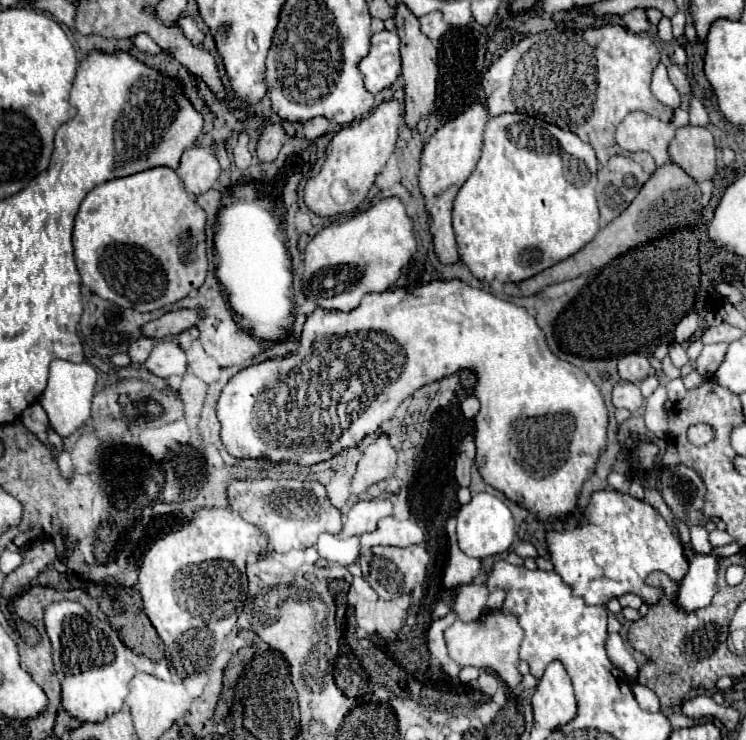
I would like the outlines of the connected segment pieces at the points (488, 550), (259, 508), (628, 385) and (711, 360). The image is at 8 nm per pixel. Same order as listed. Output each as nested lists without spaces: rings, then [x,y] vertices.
[[[486,492],[472,496],[472,500],[460,508],[456,520],[458,520],[458,546],[460,546],[460,550],[472,558],[478,558],[478,560],[482,560],[486,556],[496,556],[496,554],[508,552],[508,548],[516,536],[512,512],[504,504],[504,500],[500,500],[492,494],[486,494]]]
[[[232,478],[228,482],[228,502],[244,520],[256,524],[270,536],[270,548],[278,554],[294,548],[304,550],[316,544],[322,532],[336,534],[342,530],[342,514],[328,500],[326,488],[316,480],[278,480],[278,478]]]
[[[622,382],[622,384],[614,386],[612,404],[616,408],[626,408],[630,412],[640,410],[644,406],[644,396],[640,392],[640,386],[632,384],[632,382]]]
[[[724,342],[704,346],[702,354],[700,354],[698,360],[696,360],[696,370],[698,370],[702,376],[714,376],[714,372],[716,372],[716,370],[720,368],[720,364],[724,362],[726,350],[728,350],[728,344],[724,344]]]

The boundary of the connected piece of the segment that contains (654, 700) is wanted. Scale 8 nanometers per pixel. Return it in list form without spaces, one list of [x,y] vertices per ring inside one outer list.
[[[636,684],[636,686],[632,688],[632,692],[634,692],[634,696],[636,696],[636,701],[638,702],[640,708],[650,712],[660,711],[660,700],[658,699],[658,696],[650,690],[650,688]]]

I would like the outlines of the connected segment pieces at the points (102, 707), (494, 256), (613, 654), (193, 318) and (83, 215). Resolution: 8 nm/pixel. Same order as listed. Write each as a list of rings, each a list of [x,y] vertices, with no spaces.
[[[60,600],[44,608],[44,626],[52,642],[52,660],[56,676],[62,684],[64,710],[80,722],[98,722],[118,712],[124,704],[124,698],[128,696],[128,682],[136,674],[138,656],[118,638],[118,632],[110,626],[110,622],[92,616],[80,602]]]
[[[500,114],[496,118],[490,118],[484,130],[484,146],[482,146],[482,156],[478,160],[476,170],[468,176],[464,186],[460,188],[456,200],[454,200],[454,212],[452,212],[452,224],[454,224],[454,234],[458,242],[458,252],[460,260],[470,268],[470,272],[484,284],[490,284],[492,280],[500,280],[504,284],[508,282],[522,282],[528,280],[542,270],[570,258],[578,250],[582,250],[598,232],[598,202],[596,202],[596,170],[598,170],[598,160],[594,156],[594,150],[590,144],[584,144],[574,132],[564,132],[562,128],[548,124],[540,118],[532,118],[526,114]]]
[[[610,634],[608,636],[606,652],[608,652],[608,658],[612,660],[612,664],[616,664],[616,668],[620,668],[626,676],[638,676],[638,664],[632,658],[632,654],[626,648],[620,634]]]
[[[174,310],[164,314],[162,318],[144,324],[142,332],[148,338],[174,338],[178,334],[182,334],[184,330],[196,326],[202,320],[202,310]]]
[[[152,168],[126,178],[104,182],[82,200],[74,224],[74,258],[82,284],[96,296],[122,308],[152,312],[176,304],[206,280],[206,212],[184,190],[182,180],[170,168]]]

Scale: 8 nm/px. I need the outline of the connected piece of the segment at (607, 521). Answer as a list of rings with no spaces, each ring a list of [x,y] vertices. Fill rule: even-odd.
[[[602,490],[592,496],[580,526],[564,534],[548,532],[548,548],[554,570],[562,580],[582,596],[586,604],[606,604],[608,598],[620,598],[622,594],[636,594],[648,606],[662,600],[664,592],[654,590],[644,584],[644,578],[660,570],[668,574],[674,582],[680,582],[688,570],[688,560],[680,542],[672,536],[666,520],[646,502],[618,490]],[[606,578],[610,582],[598,582]]]

